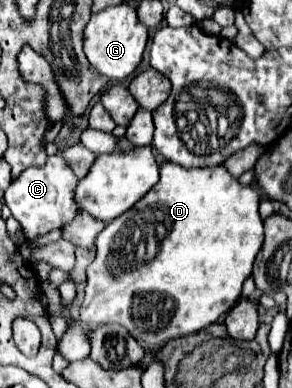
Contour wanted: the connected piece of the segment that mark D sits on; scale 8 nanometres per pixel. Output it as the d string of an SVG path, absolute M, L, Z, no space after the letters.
M163 161L161 163L161 179L159 183L149 191L149 195L145 195L137 205L133 205L133 209L125 211L123 215L119 215L117 219L113 219L97 237L97 257L95 261L89 265L87 269L87 289L85 289L85 301L80 307L78 319L75 319L65 335L57 341L57 353L65 359L65 361L79 361L89 357L91 351L91 343L89 343L89 331L91 331L90 319L95 321L95 325L105 325L105 323L119 323L123 327L129 329L129 333L143 345L143 347L157 347L163 345L171 339L177 337L185 337L191 333L197 333L205 327L209 327L211 323L215 323L223 313L227 313L239 299L241 295L241 287L243 281L251 275L251 267L253 261L257 257L257 253L263 247L263 219L259 215L259 201L261 201L261 193L257 191L257 187L253 185L241 185L233 175L229 175L229 171L221 165L215 167L205 167L205 169L185 169L185 167L177 167L177 163L169 163Z

